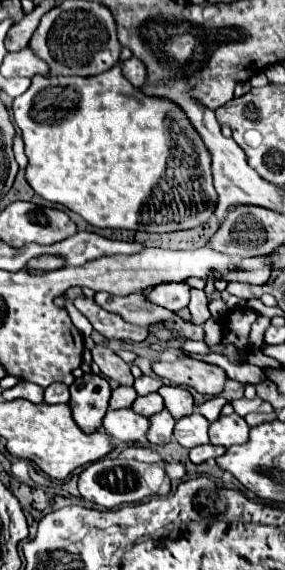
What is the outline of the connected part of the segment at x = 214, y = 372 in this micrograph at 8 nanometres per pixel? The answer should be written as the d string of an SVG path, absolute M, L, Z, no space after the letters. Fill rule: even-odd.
M186 357L176 361L156 361L152 363L152 371L160 377L170 381L172 385L192 387L202 395L218 395L224 389L226 373L210 363Z

